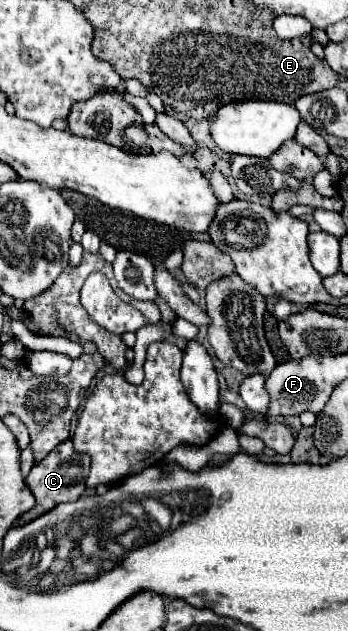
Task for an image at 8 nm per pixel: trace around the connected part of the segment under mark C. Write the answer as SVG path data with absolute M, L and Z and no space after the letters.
M66 439L62 445L58 445L54 451L50 451L42 461L38 461L34 465L34 469L26 477L26 483L36 497L36 505L30 511L26 511L24 515L20 515L16 519L16 525L24 525L24 523L40 517L42 513L50 511L56 503L76 501L86 489L88 469L90 469L90 457L86 453L78 453L72 445L72 439Z

